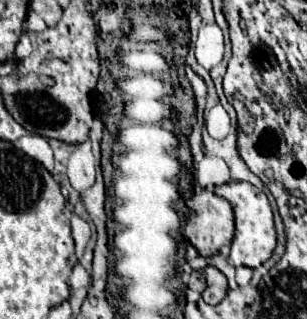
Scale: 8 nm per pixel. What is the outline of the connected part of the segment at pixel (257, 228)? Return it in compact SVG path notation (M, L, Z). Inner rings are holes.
M229 181L225 185L215 187L215 193L219 197L225 197L235 213L235 235L231 241L231 251L229 251L229 265L233 267L261 267L275 251L277 239L275 239L275 225L273 225L273 213L271 213L271 205L267 195L253 187L251 183L243 183L243 181Z

